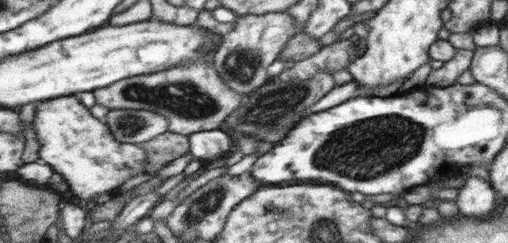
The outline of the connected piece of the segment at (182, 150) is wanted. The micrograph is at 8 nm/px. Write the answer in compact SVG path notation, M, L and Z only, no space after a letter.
M172 131L156 136L151 142L140 144L149 154L149 164L146 172L150 175L162 170L173 160L184 156L190 150L190 138Z

